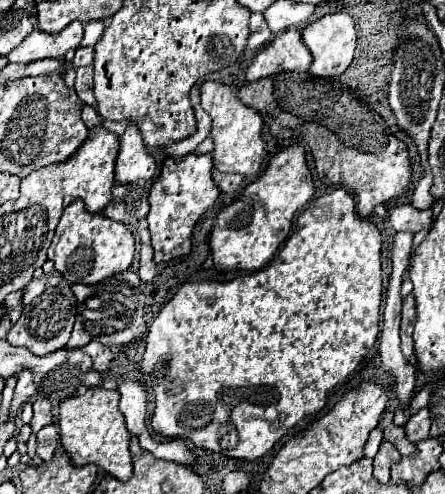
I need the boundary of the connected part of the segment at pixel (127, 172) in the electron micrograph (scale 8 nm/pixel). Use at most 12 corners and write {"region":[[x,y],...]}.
{"region":[[130,125],[120,137],[116,183],[156,175],[140,131]]}

